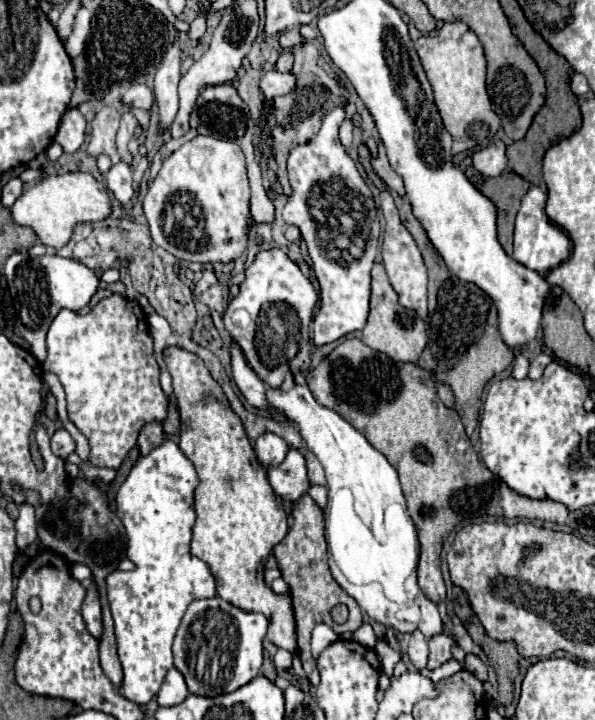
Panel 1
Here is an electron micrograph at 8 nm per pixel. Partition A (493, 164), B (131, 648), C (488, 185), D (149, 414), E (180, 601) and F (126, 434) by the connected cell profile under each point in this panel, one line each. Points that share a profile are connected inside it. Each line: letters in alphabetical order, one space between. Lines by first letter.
A
B E
C
D F

